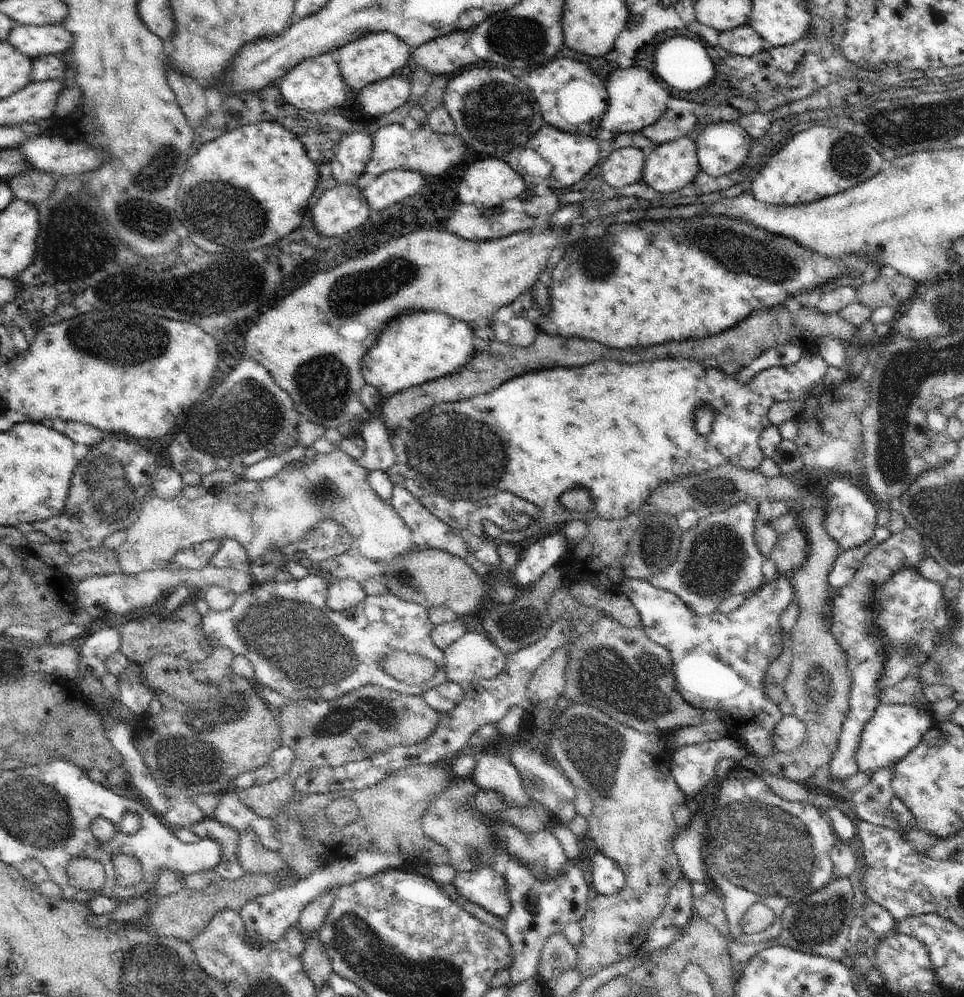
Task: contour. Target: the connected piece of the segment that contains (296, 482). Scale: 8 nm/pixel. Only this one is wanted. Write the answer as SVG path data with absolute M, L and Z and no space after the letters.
M336 448L334 452L330 452L329 454L316 454L314 462L306 467L291 469L285 466L277 476L265 481L246 481L243 479L244 476L241 476L237 482L227 484L219 490L212 492L207 491L202 496L195 499L189 499L184 496L180 496L175 499L161 499L156 495L146 495L141 506L138 520L126 529L126 540L124 541L124 544L116 551L116 558L118 564L120 565L121 572L125 575L135 575L141 573L142 571L155 571L156 569L162 569L166 564L171 562L178 552L183 551L185 548L190 548L192 545L200 544L202 541L211 541L214 539L220 540L224 537L237 540L240 544L243 544L253 562L256 558L271 548L278 548L281 551L286 545L303 539L306 531L314 528L318 521L324 519L334 519L336 522L339 522L342 526L344 526L344 528L346 528L346 530L350 533L350 536L352 536L351 547L348 551L340 555L340 574L344 572L344 578L350 577L351 579L357 580L362 585L370 579L383 579L387 566L394 559L397 559L400 555L405 555L407 552L410 552L412 549L416 549L417 547L414 541L412 541L412 531L408 528L408 525L404 522L404 520L402 520L402 517L396 512L396 509L389 503L385 503L383 500L380 500L380 498L377 497L377 494L369 487L367 481L369 472L370 471L366 470L364 467L358 466L356 461L348 453L345 453L342 449Z

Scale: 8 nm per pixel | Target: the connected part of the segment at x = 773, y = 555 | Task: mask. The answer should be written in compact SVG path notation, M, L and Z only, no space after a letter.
M798 526L787 533L779 534L768 556L775 562L776 575L799 569L806 558L806 546L808 542Z

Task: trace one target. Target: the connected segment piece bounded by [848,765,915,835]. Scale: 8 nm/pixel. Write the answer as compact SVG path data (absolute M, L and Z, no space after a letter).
M894 767L875 772L869 783L851 794L848 803L856 820L868 821L903 835L915 828L915 820L892 790Z

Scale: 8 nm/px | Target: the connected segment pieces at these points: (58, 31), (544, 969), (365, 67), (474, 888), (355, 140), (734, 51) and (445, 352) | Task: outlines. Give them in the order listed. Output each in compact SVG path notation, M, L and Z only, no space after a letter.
M62 23L17 25L7 34L5 40L15 49L36 59L70 50L75 43L75 36Z
M562 933L551 934L542 945L537 974L544 981L560 978L566 971L575 968L577 948L574 948Z
M374 32L374 34L359 37L356 42L348 43L346 46L340 48L340 50L336 50L336 57L342 78L345 80L348 90L359 93L368 85L399 74L404 66L408 64L412 51L393 32Z
M492 867L457 873L451 882L458 896L483 908L499 919L505 919L511 911L511 898L507 891L506 880Z
M356 129L342 137L335 148L334 159L330 162L336 184L356 185L360 176L365 173L372 147L373 140L364 129Z
M749 24L719 33L719 46L732 55L751 57L763 50L764 40Z
M412 311L395 318L387 324L387 330L379 336L378 342L362 357L361 373L365 384L374 386L382 399L387 399L407 388L459 373L474 358L479 345L472 328L471 323L436 311Z

